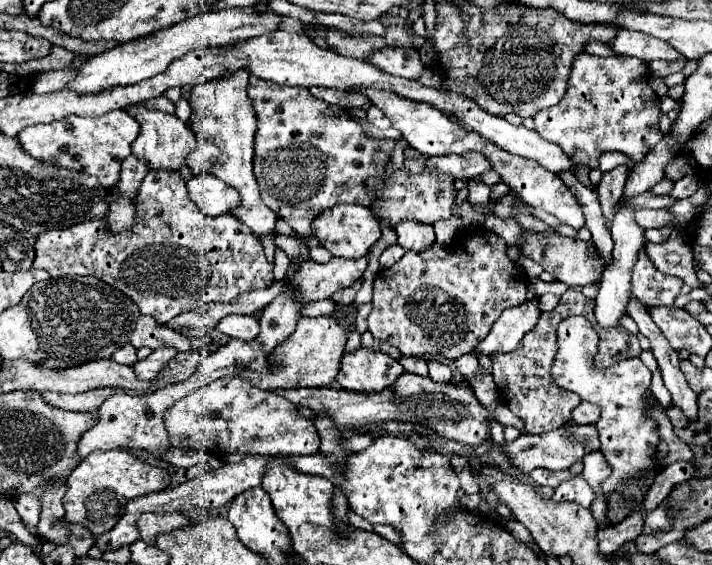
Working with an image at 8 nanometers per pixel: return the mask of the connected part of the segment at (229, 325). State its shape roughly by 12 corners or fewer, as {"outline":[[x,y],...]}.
{"outline":[[228,315],[216,329],[252,341],[260,325],[252,315]]}

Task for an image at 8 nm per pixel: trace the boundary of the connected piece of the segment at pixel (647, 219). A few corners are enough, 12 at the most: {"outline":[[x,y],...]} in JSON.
{"outline":[[640,209],[636,223],[660,229],[674,221],[668,209]]}

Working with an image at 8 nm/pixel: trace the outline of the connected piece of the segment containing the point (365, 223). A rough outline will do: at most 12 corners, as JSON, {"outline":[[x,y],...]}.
{"outline":[[338,203],[312,223],[334,255],[358,259],[380,239],[364,205]]}

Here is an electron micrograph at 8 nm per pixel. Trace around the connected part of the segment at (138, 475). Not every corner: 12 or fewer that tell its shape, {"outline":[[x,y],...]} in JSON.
{"outline":[[92,451],[66,479],[66,519],[100,535],[166,469]]}

